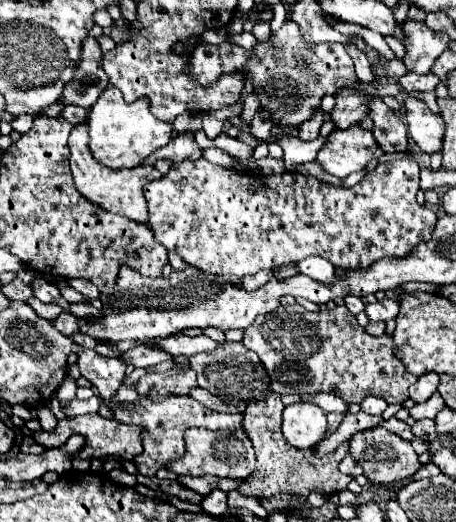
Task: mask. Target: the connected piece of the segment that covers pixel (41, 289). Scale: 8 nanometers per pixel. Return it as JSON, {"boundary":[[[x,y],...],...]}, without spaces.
{"boundary":[[[37,277],[37,281],[31,285],[31,289],[35,291],[35,297],[41,299],[43,303],[53,303],[53,301],[57,301],[57,299],[61,297],[57,285],[47,283],[47,281],[41,279],[41,277]]]}

